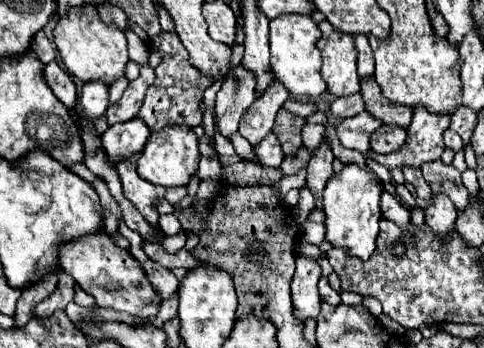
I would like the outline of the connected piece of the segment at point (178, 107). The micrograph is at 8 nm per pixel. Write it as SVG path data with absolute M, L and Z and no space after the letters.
M161 33L157 37L151 39L151 43L155 43L163 55L163 63L155 69L155 81L149 85L145 99L143 99L143 107L139 109L137 117L141 117L147 127L151 131L159 131L165 125L187 125L187 127L197 127L201 125L201 97L203 91L213 83L211 77L199 73L199 69L195 69L189 63L187 57L187 49L183 49L179 37L175 33Z

